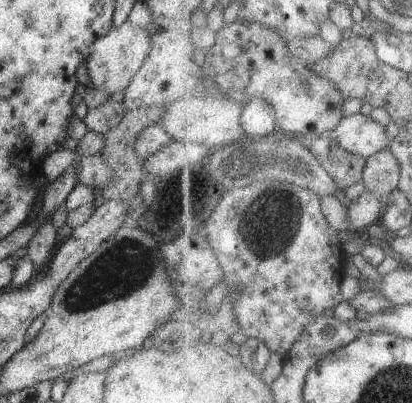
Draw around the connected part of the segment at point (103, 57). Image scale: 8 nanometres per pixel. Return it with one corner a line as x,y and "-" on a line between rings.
128,21
97,38
93,43
91,54
85,61
91,88
107,92
110,97
115,92
126,90
126,86
132,82
133,75
141,68
150,53
150,46
150,34
146,29
133,26

